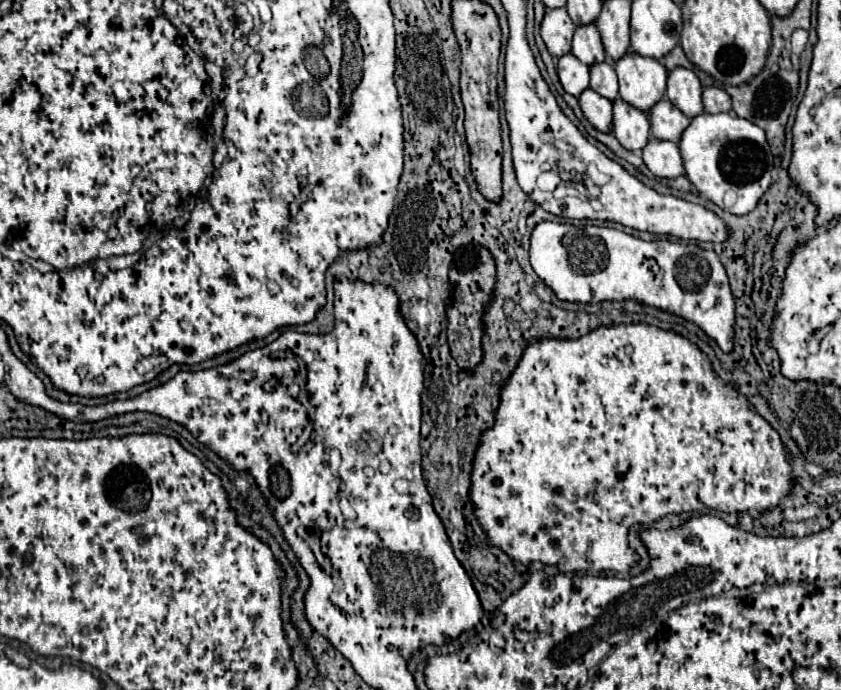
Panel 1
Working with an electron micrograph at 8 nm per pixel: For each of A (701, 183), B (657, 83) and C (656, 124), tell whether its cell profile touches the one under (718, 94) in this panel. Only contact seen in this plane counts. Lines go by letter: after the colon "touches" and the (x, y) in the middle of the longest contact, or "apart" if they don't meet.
A: touches (717, 112)
B: apart
C: apart

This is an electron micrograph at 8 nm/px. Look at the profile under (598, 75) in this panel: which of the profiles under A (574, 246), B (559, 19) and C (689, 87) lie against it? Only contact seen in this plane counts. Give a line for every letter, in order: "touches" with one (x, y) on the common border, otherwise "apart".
A: apart
B: apart
C: apart

